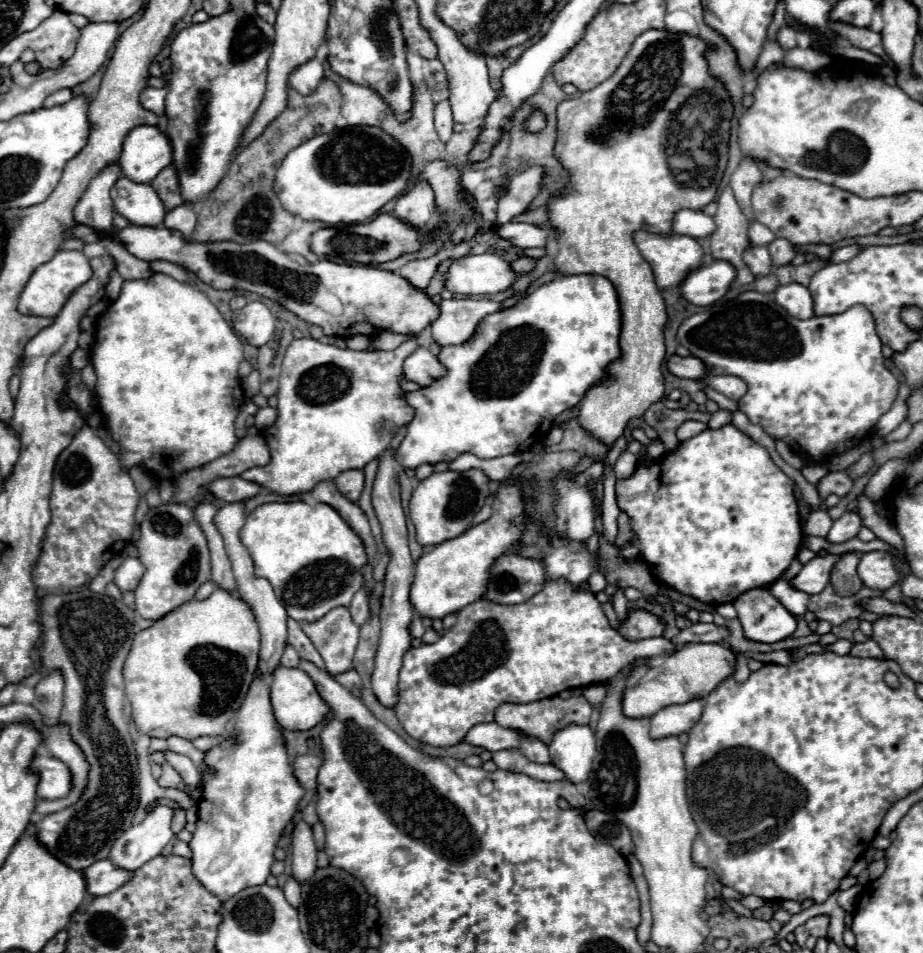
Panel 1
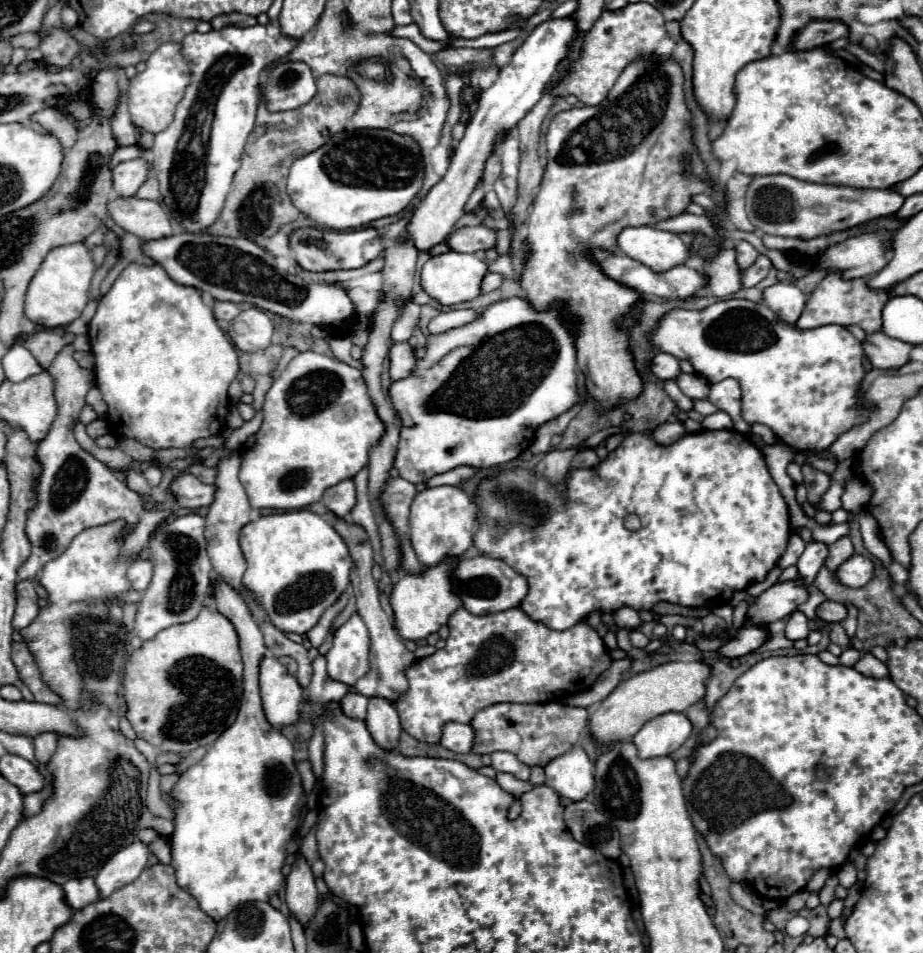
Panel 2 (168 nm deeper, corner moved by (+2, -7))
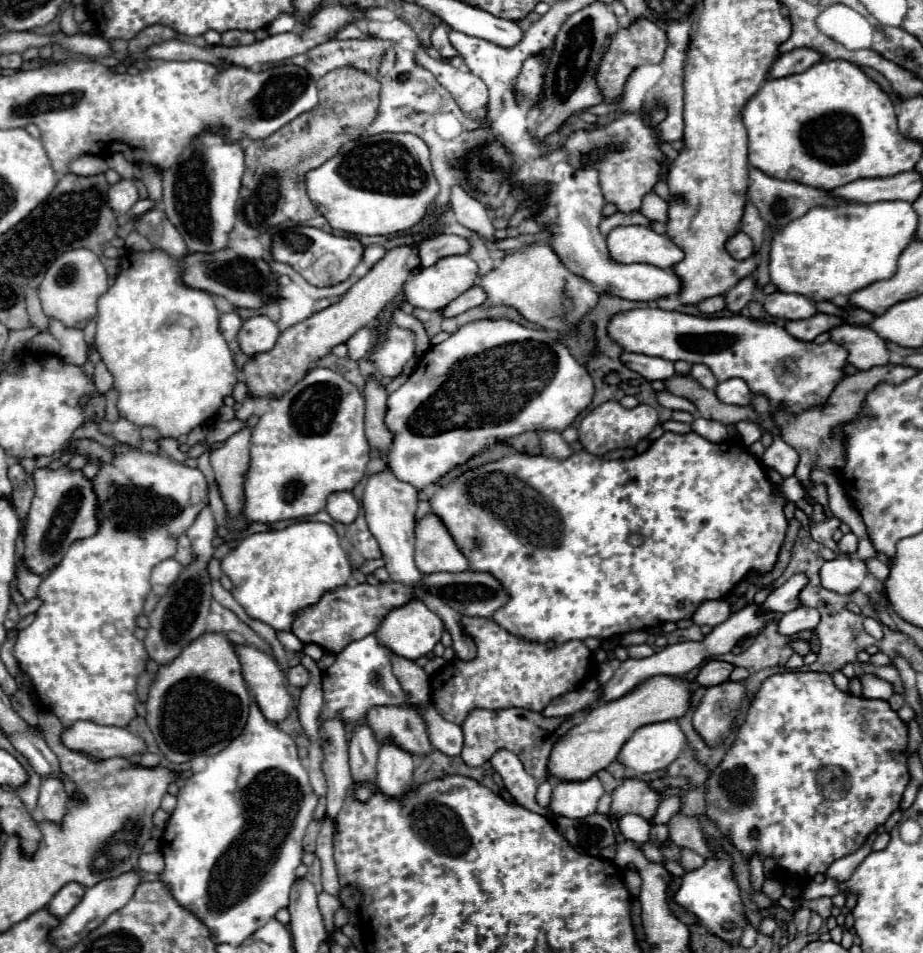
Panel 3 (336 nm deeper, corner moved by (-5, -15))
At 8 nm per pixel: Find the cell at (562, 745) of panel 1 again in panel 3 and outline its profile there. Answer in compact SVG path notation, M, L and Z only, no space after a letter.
M595 775L585 781L557 781L549 807L555 815L581 819L595 813L603 793L603 785Z

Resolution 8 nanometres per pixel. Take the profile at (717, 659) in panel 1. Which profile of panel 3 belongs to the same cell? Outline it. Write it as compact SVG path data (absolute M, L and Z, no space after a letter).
M657 675L645 679L621 699L599 703L587 713L587 717L579 725L569 729L569 733L555 743L549 759L551 775L565 781L589 779L599 769L605 769L617 759L621 747L633 737L633 733L639 727L683 717L691 709L691 697L693 697L693 689L687 681L679 677L673 679L669 675Z

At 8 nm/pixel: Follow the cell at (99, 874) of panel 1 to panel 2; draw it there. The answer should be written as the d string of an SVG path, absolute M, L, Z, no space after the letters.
M70 879L62 885L64 889L64 901L74 911L86 907L88 903L98 901L98 889L94 885L94 879Z

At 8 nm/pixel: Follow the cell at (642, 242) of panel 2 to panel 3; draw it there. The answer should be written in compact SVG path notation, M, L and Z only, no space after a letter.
M639 225L615 227L607 235L607 247L619 263L649 263L661 269L671 269L685 257L667 235Z

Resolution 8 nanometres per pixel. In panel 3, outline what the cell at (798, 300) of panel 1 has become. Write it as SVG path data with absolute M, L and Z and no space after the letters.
M773 293L765 297L765 311L781 321L799 321L809 319L817 313L815 305L797 293Z

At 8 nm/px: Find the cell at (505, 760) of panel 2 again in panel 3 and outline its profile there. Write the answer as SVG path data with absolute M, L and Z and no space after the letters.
M507 749L497 751L497 753L491 757L491 765L493 765L493 769L503 777L505 789L513 795L513 799L515 799L519 805L527 807L529 811L547 815L545 807L541 807L541 805L535 801L537 781L523 769L523 765L521 765L521 761L517 759L515 753L511 753L511 751L507 751Z

